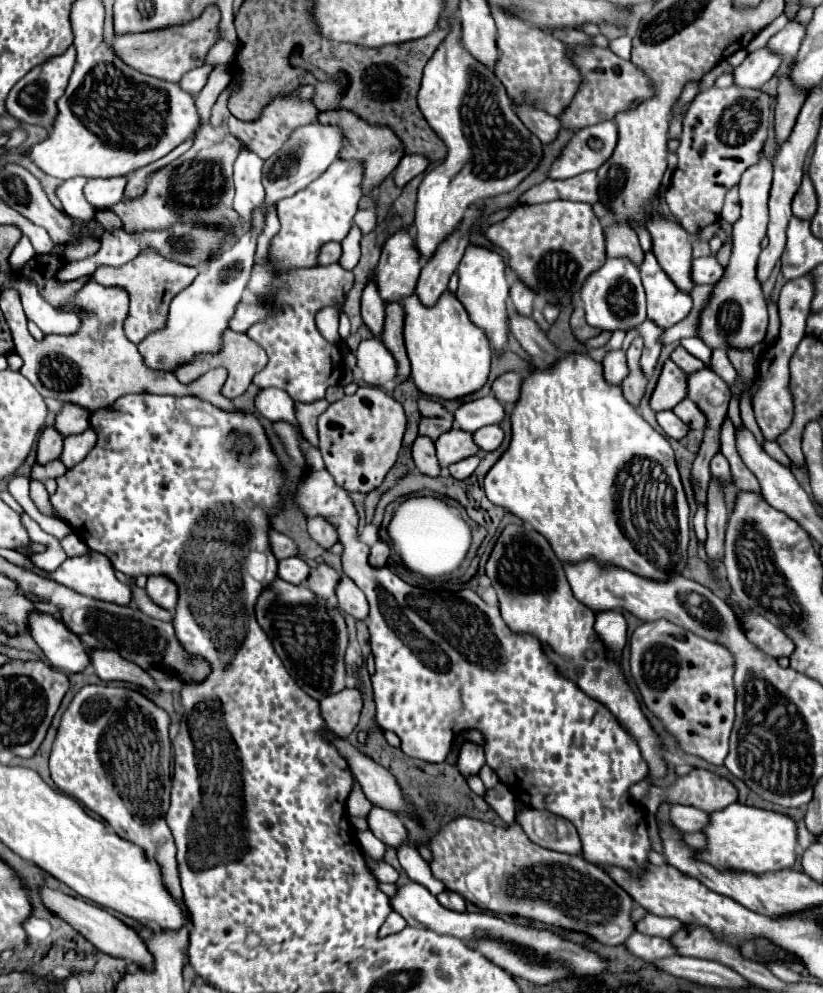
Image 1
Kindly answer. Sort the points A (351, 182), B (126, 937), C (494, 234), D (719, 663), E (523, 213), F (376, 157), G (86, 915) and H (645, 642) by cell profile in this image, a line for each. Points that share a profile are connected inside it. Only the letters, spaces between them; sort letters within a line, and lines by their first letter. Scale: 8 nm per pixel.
A
B G
C E
D H
F

